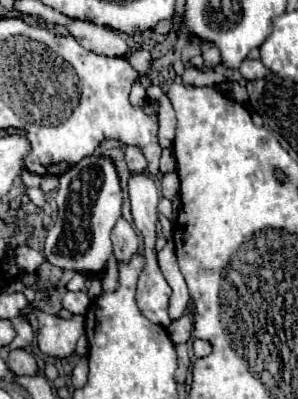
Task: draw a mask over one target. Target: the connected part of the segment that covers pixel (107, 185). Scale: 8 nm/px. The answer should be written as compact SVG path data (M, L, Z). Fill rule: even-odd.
M86 157L68 173L60 175L58 189L58 219L46 237L44 257L48 263L76 273L102 275L112 255L110 233L120 219L122 191L114 165L104 157Z

